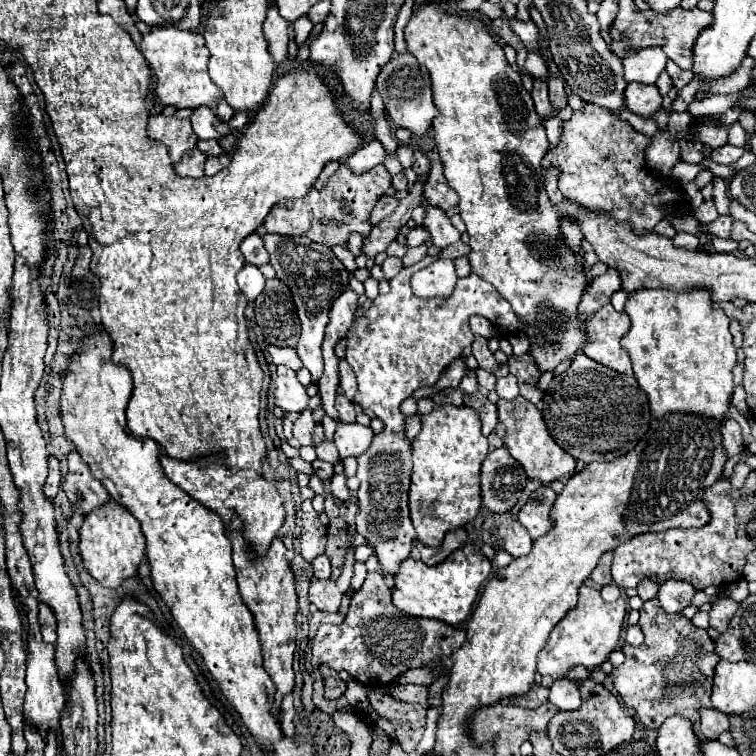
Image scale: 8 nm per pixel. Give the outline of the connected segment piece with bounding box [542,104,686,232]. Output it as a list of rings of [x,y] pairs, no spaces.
[[[584,104],[580,112],[574,112],[570,120],[564,122],[560,142],[556,148],[548,150],[546,156],[542,158],[542,168],[544,172],[550,166],[556,166],[560,170],[558,176],[558,188],[568,200],[576,200],[586,208],[594,210],[606,210],[610,216],[618,220],[628,220],[636,232],[652,232],[654,226],[664,218],[664,206],[686,206],[684,200],[684,190],[680,184],[676,184],[670,178],[656,176],[648,166],[646,166],[646,146],[650,144],[650,138],[634,130],[626,120],[620,118],[618,112],[596,106],[596,104]]]

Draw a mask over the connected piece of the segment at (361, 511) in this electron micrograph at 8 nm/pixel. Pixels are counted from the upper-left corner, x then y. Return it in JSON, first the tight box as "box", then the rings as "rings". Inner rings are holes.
{"box":[346,256,522,576],"rings":[[[430,256],[410,268],[402,268],[390,280],[390,292],[380,294],[372,302],[362,320],[354,322],[346,338],[346,360],[358,378],[354,402],[372,410],[376,418],[384,422],[384,430],[376,434],[368,450],[356,458],[356,478],[360,480],[360,488],[356,490],[356,532],[372,544],[382,572],[390,576],[398,574],[400,564],[410,556],[412,542],[416,540],[408,508],[412,442],[406,438],[406,418],[400,412],[400,404],[418,388],[436,386],[446,366],[460,358],[463,349],[472,344],[475,338],[469,329],[472,314],[488,318],[498,330],[506,330],[508,334],[522,330],[522,324],[516,314],[510,312],[508,302],[504,302],[494,286],[485,280],[476,280],[474,274],[458,280],[450,298],[418,298],[410,288],[410,278],[418,268],[426,268],[428,264]]]}

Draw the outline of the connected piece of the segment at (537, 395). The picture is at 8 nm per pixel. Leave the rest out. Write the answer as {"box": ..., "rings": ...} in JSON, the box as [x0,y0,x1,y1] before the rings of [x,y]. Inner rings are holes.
{"box":[520,384,544,404],"rings":[[[520,384],[520,394],[522,394],[526,400],[534,402],[534,404],[540,404],[540,402],[542,402],[542,396],[544,396],[544,392],[542,392],[540,388],[530,386],[530,384]]]}

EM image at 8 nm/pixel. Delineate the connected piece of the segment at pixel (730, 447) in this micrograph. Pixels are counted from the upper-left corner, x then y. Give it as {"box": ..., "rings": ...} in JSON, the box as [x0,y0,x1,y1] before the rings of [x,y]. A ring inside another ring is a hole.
{"box":[720,418,744,456],"rings":[[[728,418],[728,422],[722,424],[720,428],[722,434],[722,446],[726,456],[736,456],[738,450],[744,450],[744,442],[742,442],[742,434],[740,434],[740,424],[732,418]]]}

